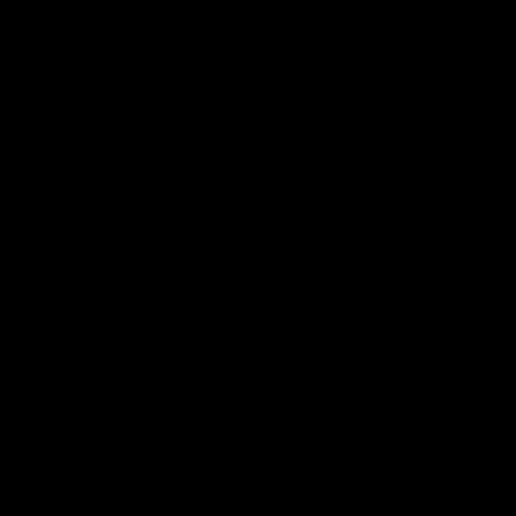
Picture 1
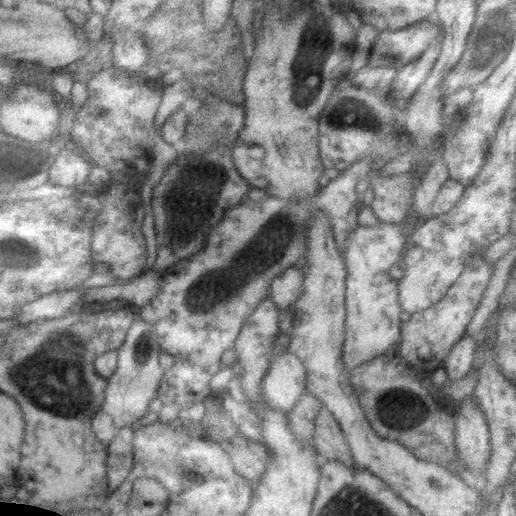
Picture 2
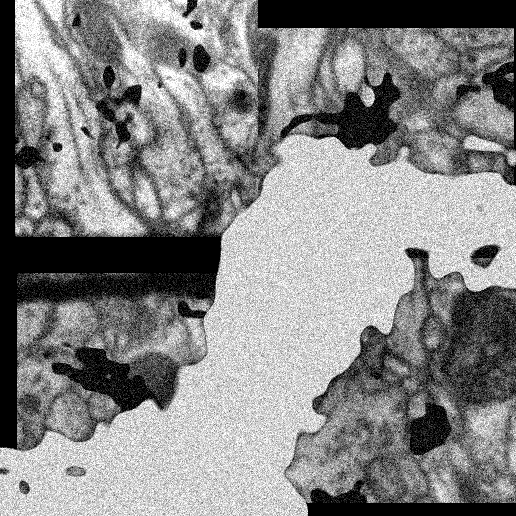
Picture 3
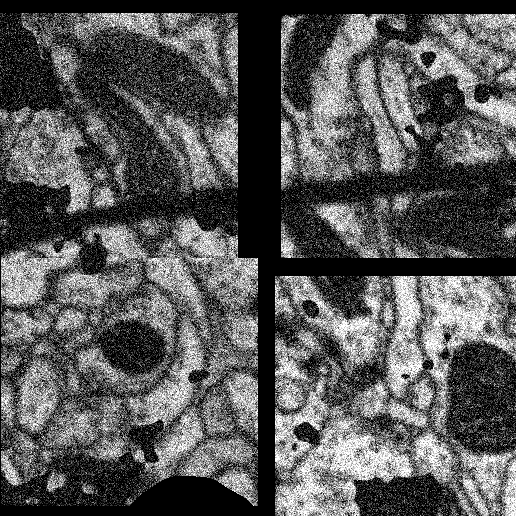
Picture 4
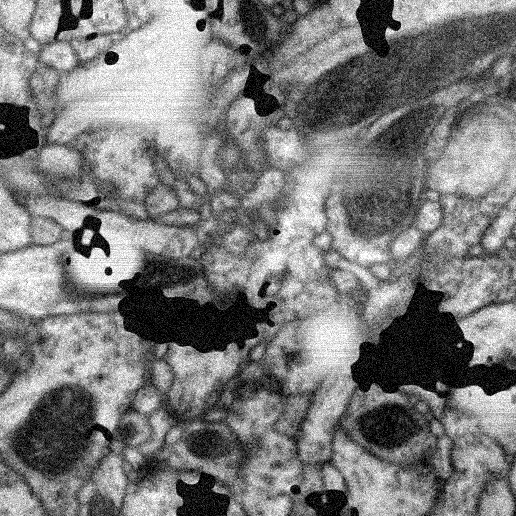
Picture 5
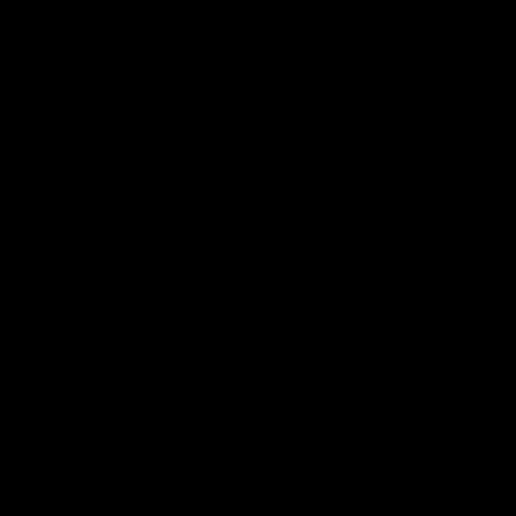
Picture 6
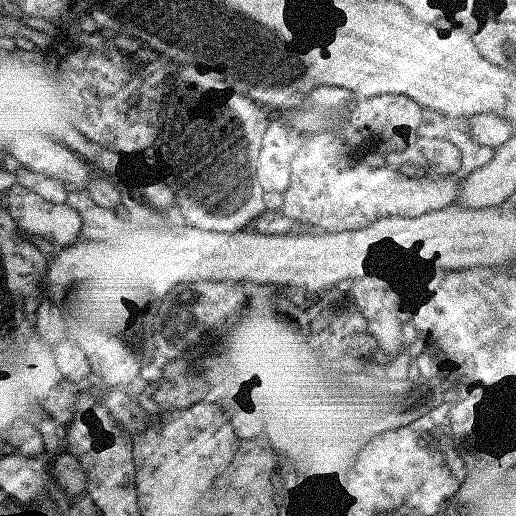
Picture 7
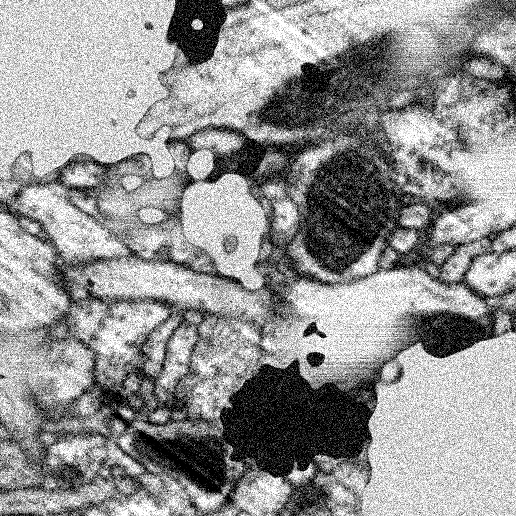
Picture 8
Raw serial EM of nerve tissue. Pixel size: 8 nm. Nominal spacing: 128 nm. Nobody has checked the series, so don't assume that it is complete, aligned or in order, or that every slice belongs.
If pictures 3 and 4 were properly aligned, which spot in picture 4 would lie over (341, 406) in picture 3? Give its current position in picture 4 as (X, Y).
(337, 442)

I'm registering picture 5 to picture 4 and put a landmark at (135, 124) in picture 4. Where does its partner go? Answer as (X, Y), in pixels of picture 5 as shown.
(399, 132)

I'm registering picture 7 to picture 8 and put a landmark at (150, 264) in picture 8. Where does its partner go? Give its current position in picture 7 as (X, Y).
(408, 223)

